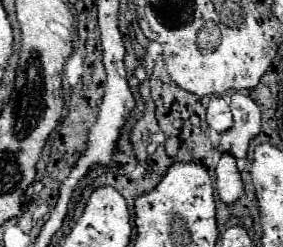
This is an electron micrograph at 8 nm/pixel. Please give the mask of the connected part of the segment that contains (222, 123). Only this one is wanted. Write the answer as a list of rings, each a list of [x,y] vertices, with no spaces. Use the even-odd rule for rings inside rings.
[[[214,97],[210,101],[208,113],[206,113],[206,121],[218,133],[224,133],[226,129],[230,129],[230,125],[232,125],[232,113],[230,113],[228,103],[222,97]]]

